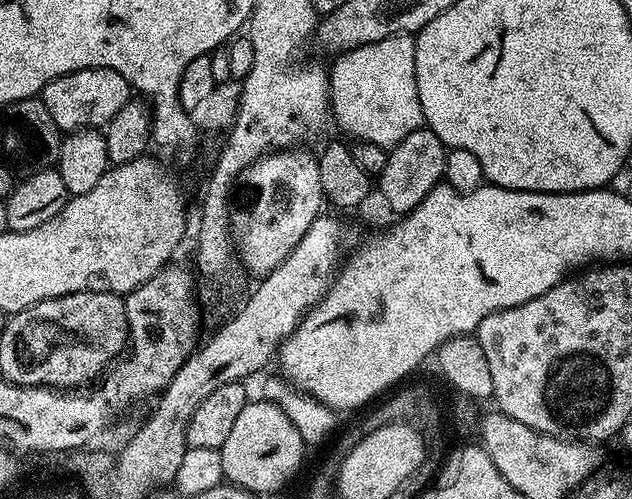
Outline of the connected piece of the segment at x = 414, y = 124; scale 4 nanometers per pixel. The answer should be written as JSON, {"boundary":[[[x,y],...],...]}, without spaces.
{"boundary":[[[411,35],[391,36],[339,53],[330,64],[330,112],[337,124],[353,141],[373,143],[391,150],[406,134],[414,134],[424,124],[422,102],[418,102],[418,82],[414,70],[415,39]]]}

